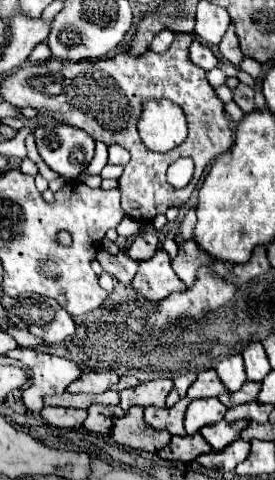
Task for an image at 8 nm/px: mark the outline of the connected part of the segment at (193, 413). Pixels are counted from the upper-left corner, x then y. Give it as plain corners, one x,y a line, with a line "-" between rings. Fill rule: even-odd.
218,398
192,400
186,410
186,434
196,434
202,426
220,422
224,418
226,406

